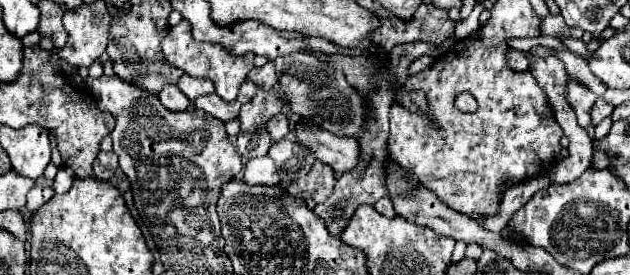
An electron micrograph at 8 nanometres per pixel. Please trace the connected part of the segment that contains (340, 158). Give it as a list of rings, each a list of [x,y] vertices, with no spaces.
[[[296,125],[294,135],[316,155],[316,159],[328,163],[336,173],[348,173],[360,163],[360,145],[352,137],[342,137],[326,129],[306,125]]]

